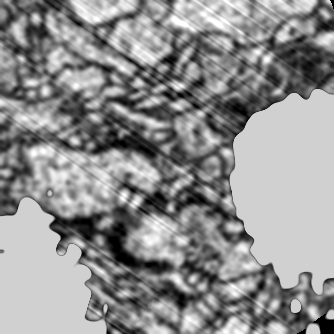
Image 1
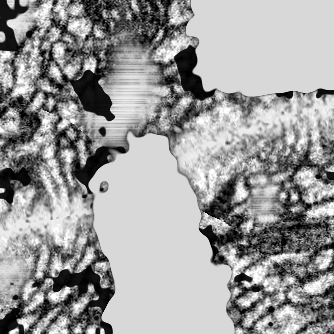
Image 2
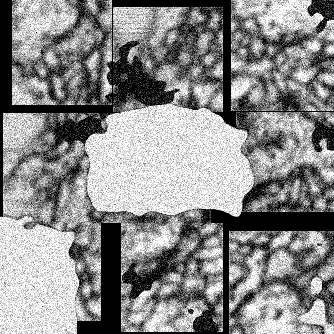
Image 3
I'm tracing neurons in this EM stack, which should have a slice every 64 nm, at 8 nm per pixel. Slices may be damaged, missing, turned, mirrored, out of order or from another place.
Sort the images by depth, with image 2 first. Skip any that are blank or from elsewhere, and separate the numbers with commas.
2, 1, 3

